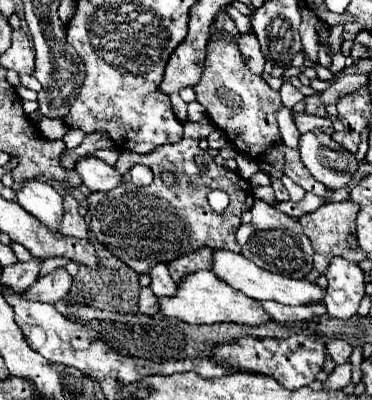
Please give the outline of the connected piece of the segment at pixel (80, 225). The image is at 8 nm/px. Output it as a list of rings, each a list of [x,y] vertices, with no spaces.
[[[65,196],[65,214],[61,220],[61,234],[75,236],[75,238],[87,238],[87,224],[77,208],[79,204],[75,202],[75,198]]]

